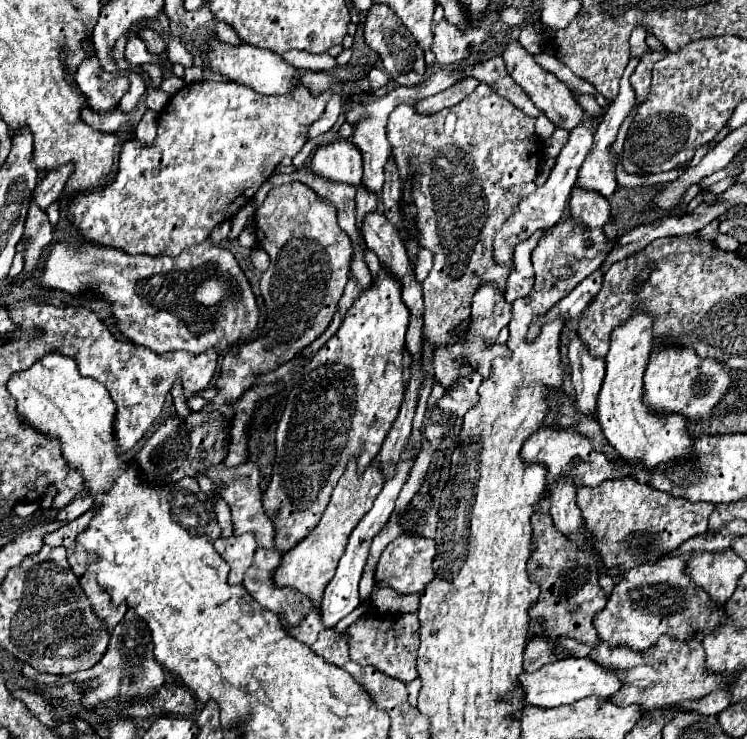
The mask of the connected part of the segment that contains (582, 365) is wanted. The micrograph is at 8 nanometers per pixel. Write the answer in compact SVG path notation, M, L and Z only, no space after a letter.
M575 337L569 345L569 363L571 363L571 379L577 391L577 405L581 413L595 413L597 395L601 389L601 381L605 377L605 361L601 357L593 357L587 345Z

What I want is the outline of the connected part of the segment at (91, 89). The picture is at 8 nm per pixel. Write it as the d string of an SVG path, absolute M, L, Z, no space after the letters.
M85 39L83 49L89 53L89 57L83 59L83 63L77 69L75 81L79 91L87 97L87 103L97 113L109 113L119 107L121 97L129 89L129 79L115 77L111 73L105 73L103 67L97 61L93 41Z

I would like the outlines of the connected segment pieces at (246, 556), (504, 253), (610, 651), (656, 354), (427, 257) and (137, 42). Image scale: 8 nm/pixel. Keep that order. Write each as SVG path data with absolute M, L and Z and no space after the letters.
M251 533L245 535L231 535L231 537L219 537L215 541L215 551L227 561L231 567L231 585L239 585L243 581L245 571L251 567L253 553L255 553L255 537Z
M585 111L585 117L583 121L571 131L569 135L569 141L567 145L563 147L563 151L559 153L559 159L557 159L557 165L553 167L551 171L551 177L547 179L547 183L543 187L537 187L535 193L531 193L527 199L523 199L519 203L519 209L505 221L505 225L495 233L493 237L493 249L495 249L495 261L499 265L513 265L513 251L515 247L529 239L535 231L545 231L549 227L553 227L561 215L565 213L565 205L569 201L569 195L571 195L571 187L575 185L577 181L577 173L579 173L579 167L583 165L591 145L593 145L593 135L595 135L595 125L597 125L597 117L593 117L591 113Z
M553 637L553 639L559 641L557 651L563 653L565 657L591 657L603 669L615 671L619 675L623 685L619 693L607 699L619 707L639 705L643 711L663 709L685 699L703 699L707 693L713 693L715 689L721 689L727 683L727 677L723 675L705 673L705 657L701 641L679 641L673 637L659 637L659 641L651 649L633 651L627 645L611 647L601 639L593 647L575 641L573 637Z
M653 345L645 371L645 403L659 413L683 413L687 419L707 419L719 399L731 385L729 373L721 363L699 357L693 349L681 345Z
M421 249L419 255L417 255L417 263L415 263L415 279L419 283L425 281L425 277L431 271L431 265L433 265L433 255L427 249Z
M133 33L129 35L127 39L127 45L125 45L125 59L131 63L131 65L143 65L143 63L161 63L157 55L151 55L147 51L147 47L143 45L143 41Z

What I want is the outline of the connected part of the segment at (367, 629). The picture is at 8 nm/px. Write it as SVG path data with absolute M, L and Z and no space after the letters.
M403 613L397 617L395 615L363 617L357 623L349 625L343 635L347 637L351 661L359 665L375 665L379 671L403 683L411 683L417 677L415 657L419 647L419 619L415 613Z

